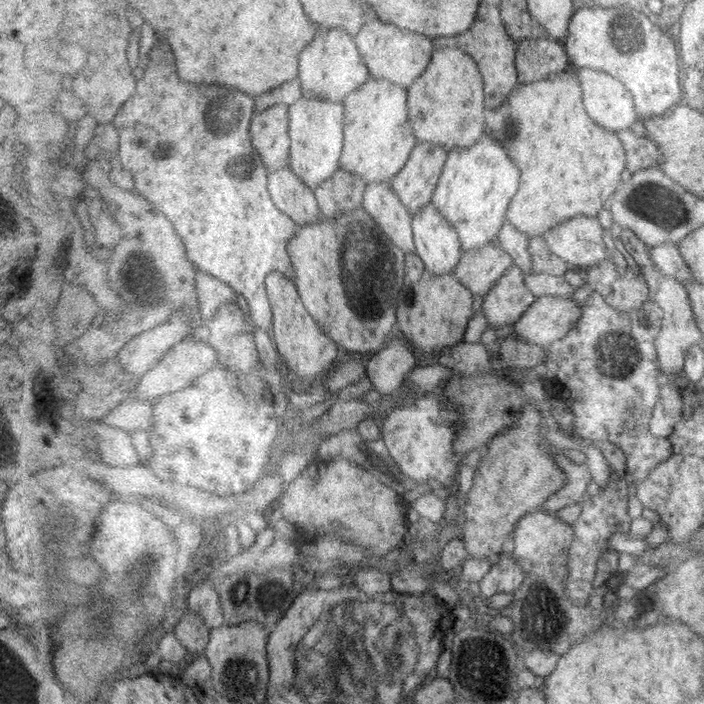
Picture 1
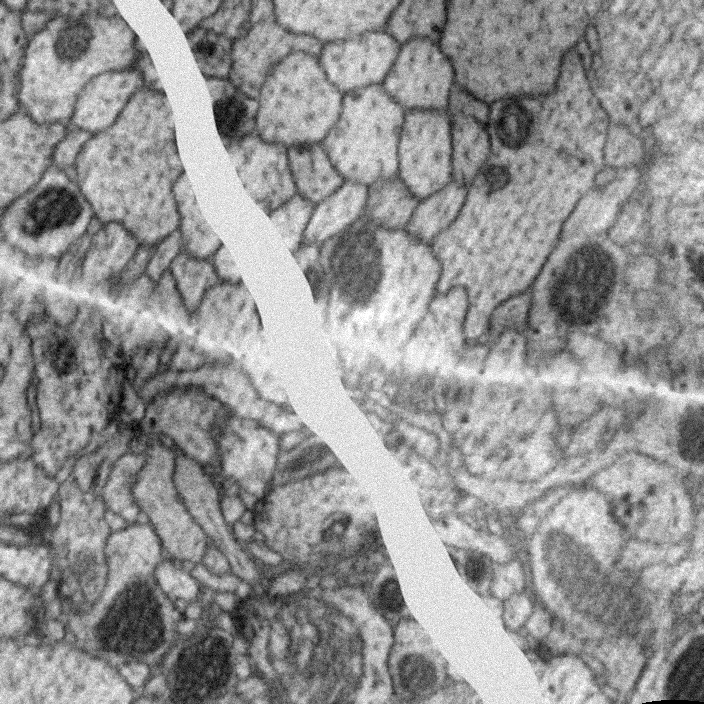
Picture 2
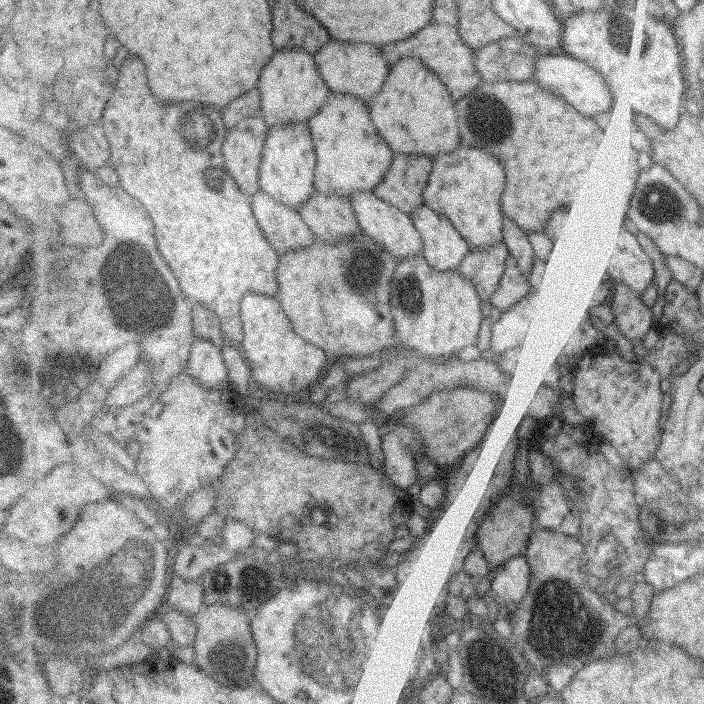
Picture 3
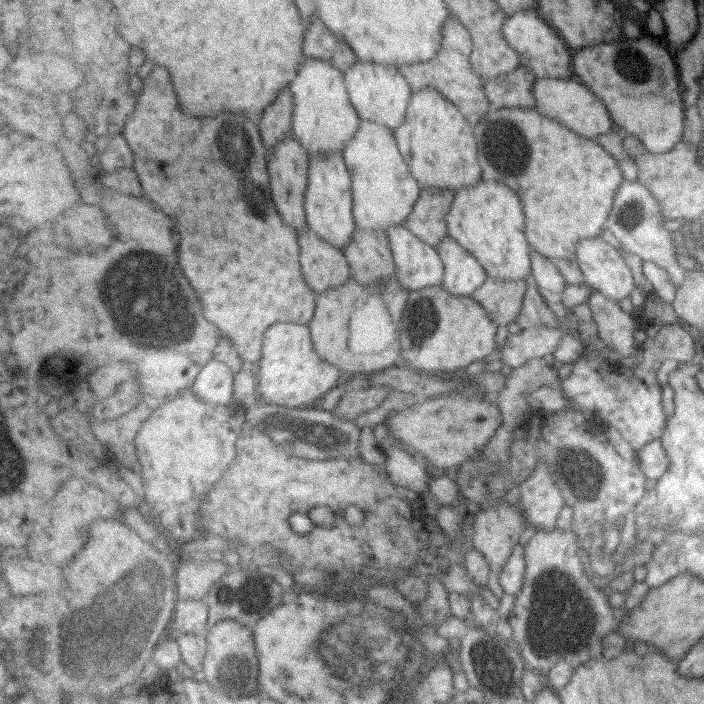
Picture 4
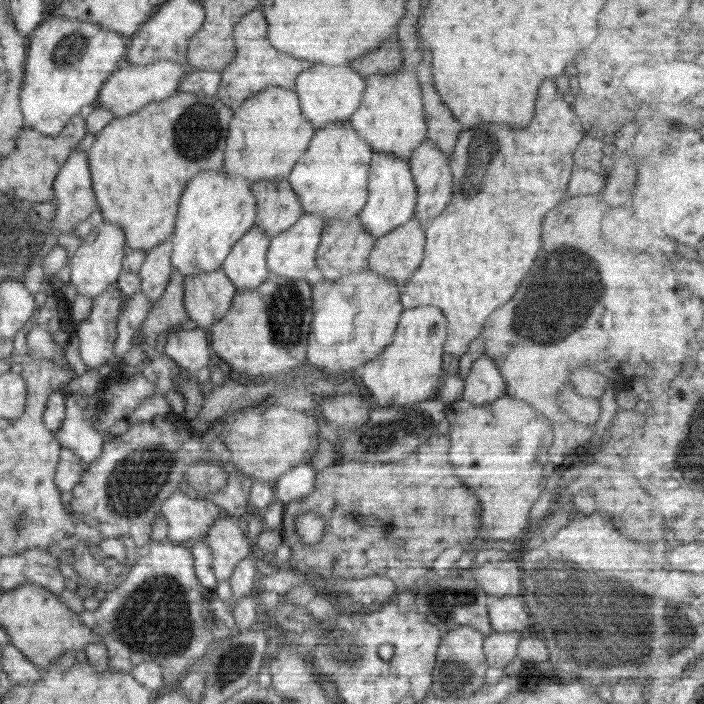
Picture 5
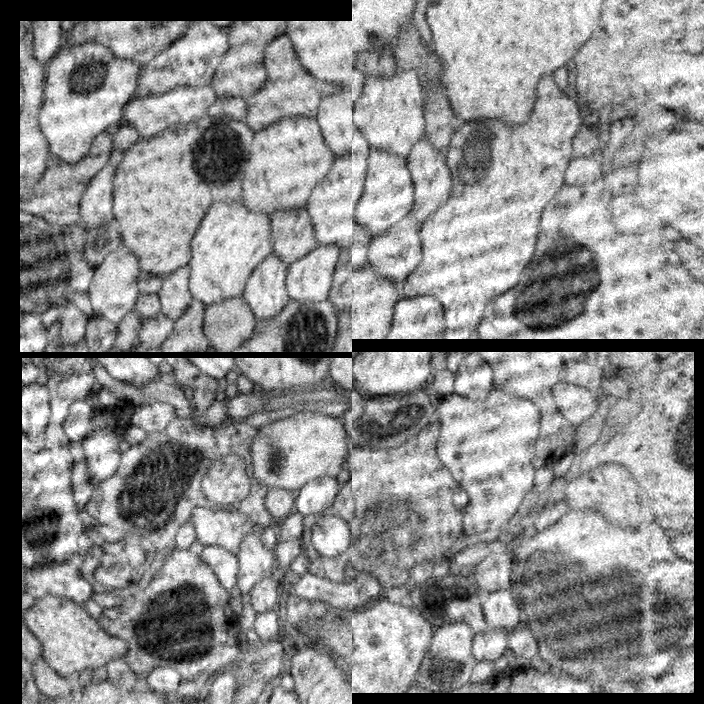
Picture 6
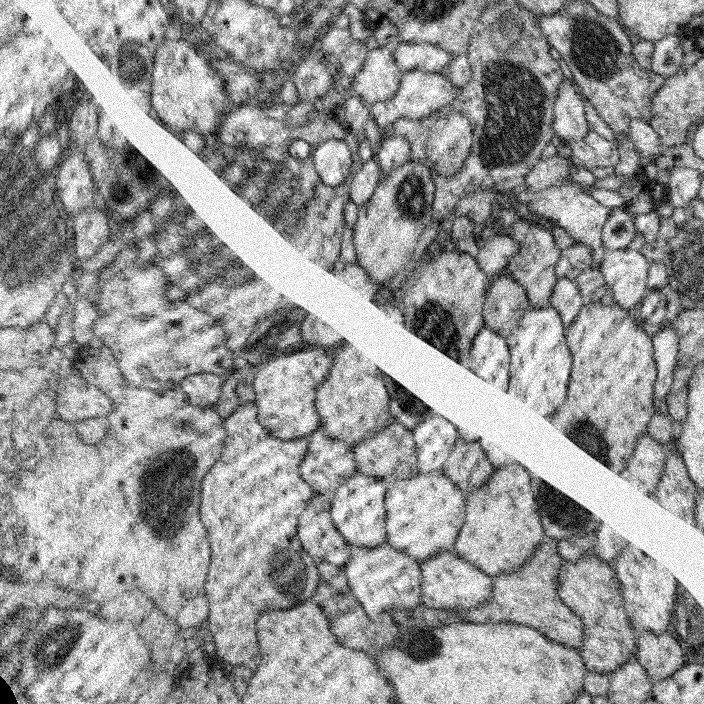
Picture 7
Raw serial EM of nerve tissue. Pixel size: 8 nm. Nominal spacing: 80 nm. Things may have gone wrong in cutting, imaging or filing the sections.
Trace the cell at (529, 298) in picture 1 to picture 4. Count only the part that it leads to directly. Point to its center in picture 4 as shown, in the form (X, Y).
(537, 314)

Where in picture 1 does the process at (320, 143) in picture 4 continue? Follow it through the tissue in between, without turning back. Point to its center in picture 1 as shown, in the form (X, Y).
(332, 69)

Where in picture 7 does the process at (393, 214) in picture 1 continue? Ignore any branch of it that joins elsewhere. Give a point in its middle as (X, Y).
(437, 439)

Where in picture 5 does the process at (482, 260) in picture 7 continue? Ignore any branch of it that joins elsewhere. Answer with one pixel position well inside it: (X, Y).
(187, 348)

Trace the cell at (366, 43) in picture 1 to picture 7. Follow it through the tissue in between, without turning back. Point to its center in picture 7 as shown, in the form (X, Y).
(454, 584)

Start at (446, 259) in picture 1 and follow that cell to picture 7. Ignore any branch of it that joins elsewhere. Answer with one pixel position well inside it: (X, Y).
(490, 354)

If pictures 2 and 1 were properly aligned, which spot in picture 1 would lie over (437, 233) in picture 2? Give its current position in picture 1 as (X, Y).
(295, 226)

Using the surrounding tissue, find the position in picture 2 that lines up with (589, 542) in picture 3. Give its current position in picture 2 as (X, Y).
(101, 543)

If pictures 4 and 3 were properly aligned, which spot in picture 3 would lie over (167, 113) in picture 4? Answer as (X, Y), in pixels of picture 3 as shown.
(140, 109)

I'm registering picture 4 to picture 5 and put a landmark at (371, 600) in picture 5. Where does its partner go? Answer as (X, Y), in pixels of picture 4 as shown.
(327, 598)

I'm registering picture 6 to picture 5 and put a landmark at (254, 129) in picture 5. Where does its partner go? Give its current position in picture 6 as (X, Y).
(274, 149)

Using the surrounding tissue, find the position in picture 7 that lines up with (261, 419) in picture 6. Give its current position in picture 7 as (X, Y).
(438, 228)

